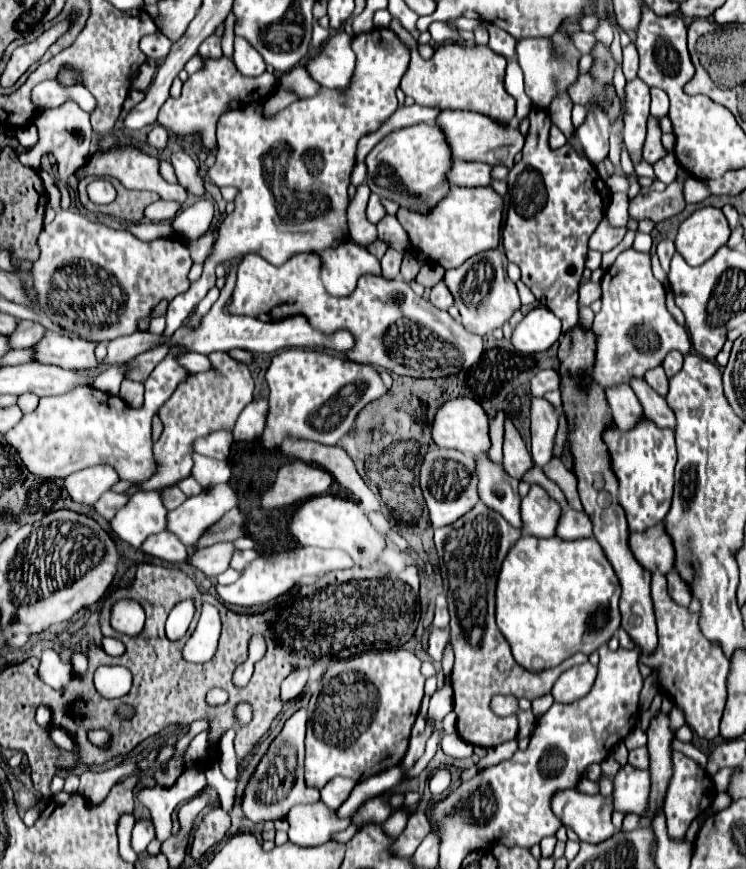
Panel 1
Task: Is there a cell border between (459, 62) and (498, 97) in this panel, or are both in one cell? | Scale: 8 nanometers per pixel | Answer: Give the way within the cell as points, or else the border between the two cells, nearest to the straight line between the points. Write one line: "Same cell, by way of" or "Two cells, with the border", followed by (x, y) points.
Same cell, by way of (481, 76)

